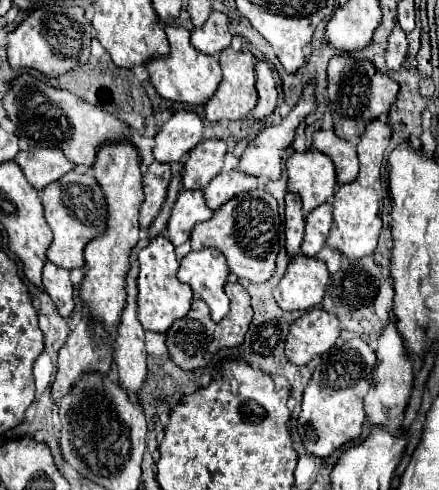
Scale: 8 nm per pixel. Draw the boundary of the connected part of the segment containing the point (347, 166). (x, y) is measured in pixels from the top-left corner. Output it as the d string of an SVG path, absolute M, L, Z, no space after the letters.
M320 129L314 133L314 147L328 155L336 165L336 177L338 183L350 183L358 175L358 157L356 157L356 145L336 137L334 129Z

